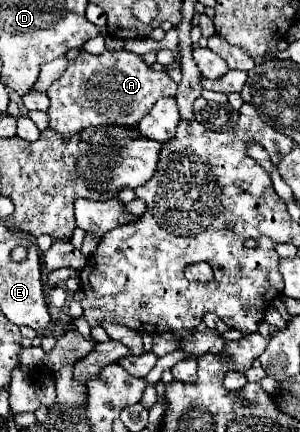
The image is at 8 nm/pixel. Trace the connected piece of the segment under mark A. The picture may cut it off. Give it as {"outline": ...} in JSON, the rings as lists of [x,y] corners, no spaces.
{"outline":[[[81,50],[79,56],[69,62],[63,76],[57,78],[47,90],[51,100],[47,110],[49,126],[65,138],[79,134],[87,126],[133,126],[149,114],[159,98],[175,96],[175,92],[177,84],[167,74],[153,72],[143,58],[133,52],[105,50],[101,56],[93,56]]]}

